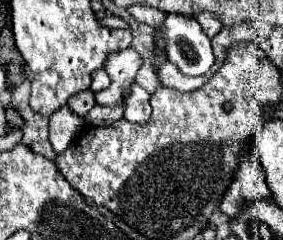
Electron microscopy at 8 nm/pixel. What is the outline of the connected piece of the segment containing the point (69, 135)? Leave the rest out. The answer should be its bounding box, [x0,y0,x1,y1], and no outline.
[50,106,84,152]

